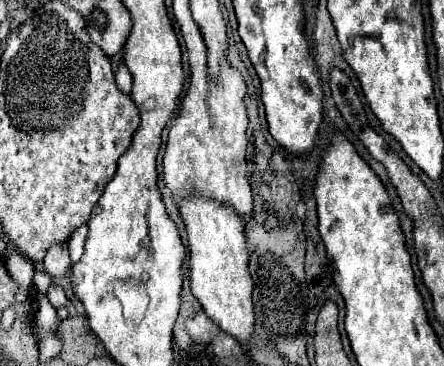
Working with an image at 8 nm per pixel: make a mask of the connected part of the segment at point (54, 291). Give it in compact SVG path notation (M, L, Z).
M52 285L50 289L48 289L48 301L56 307L56 309L60 309L60 307L64 307L66 305L66 295L64 295L64 291L62 291L62 287L60 285Z

